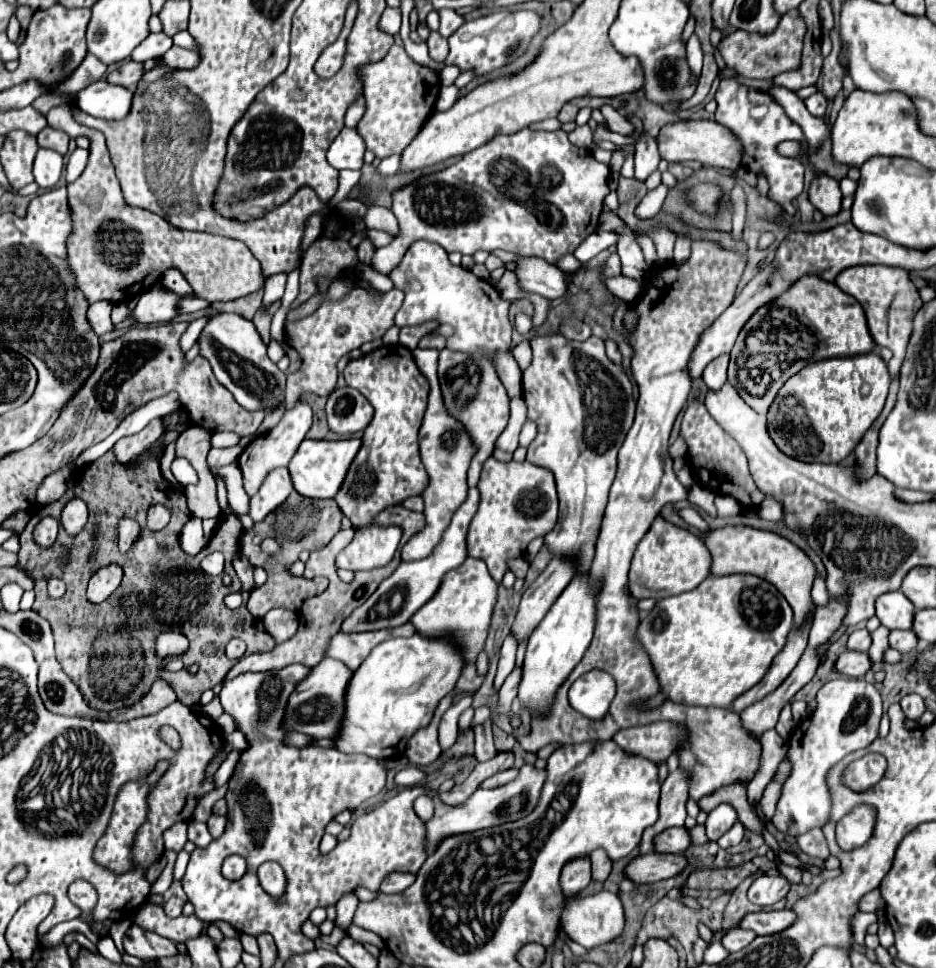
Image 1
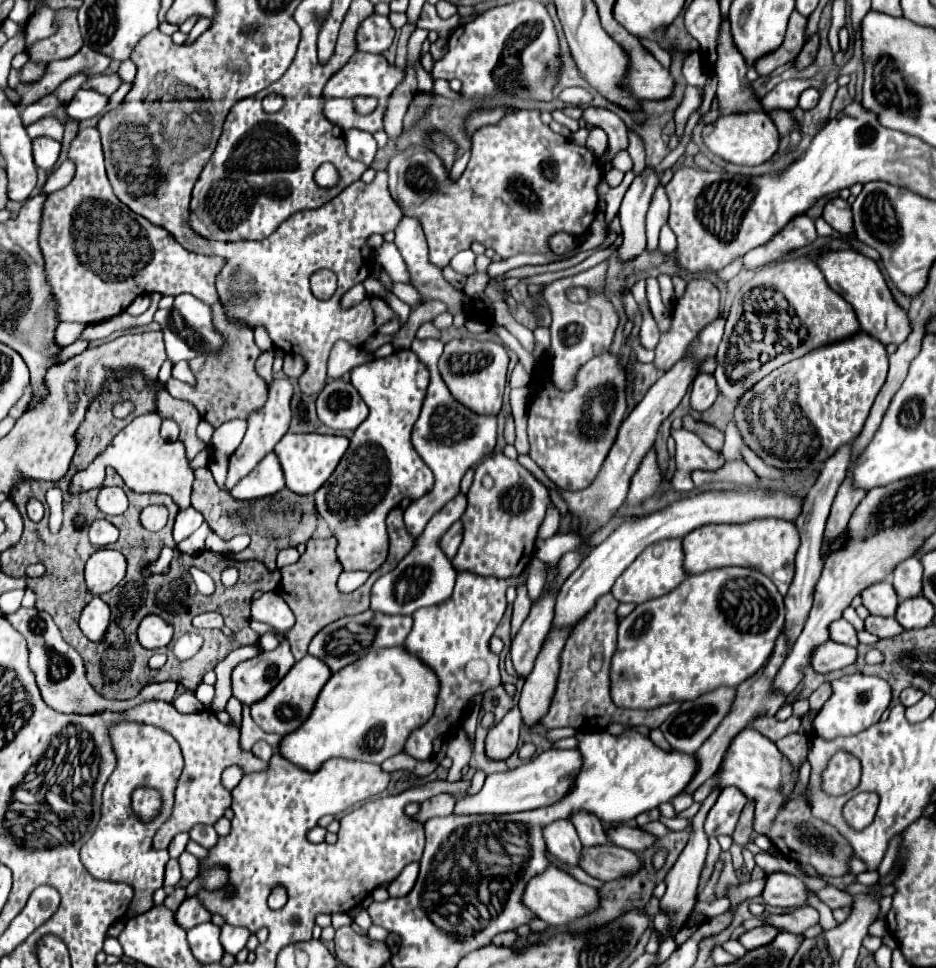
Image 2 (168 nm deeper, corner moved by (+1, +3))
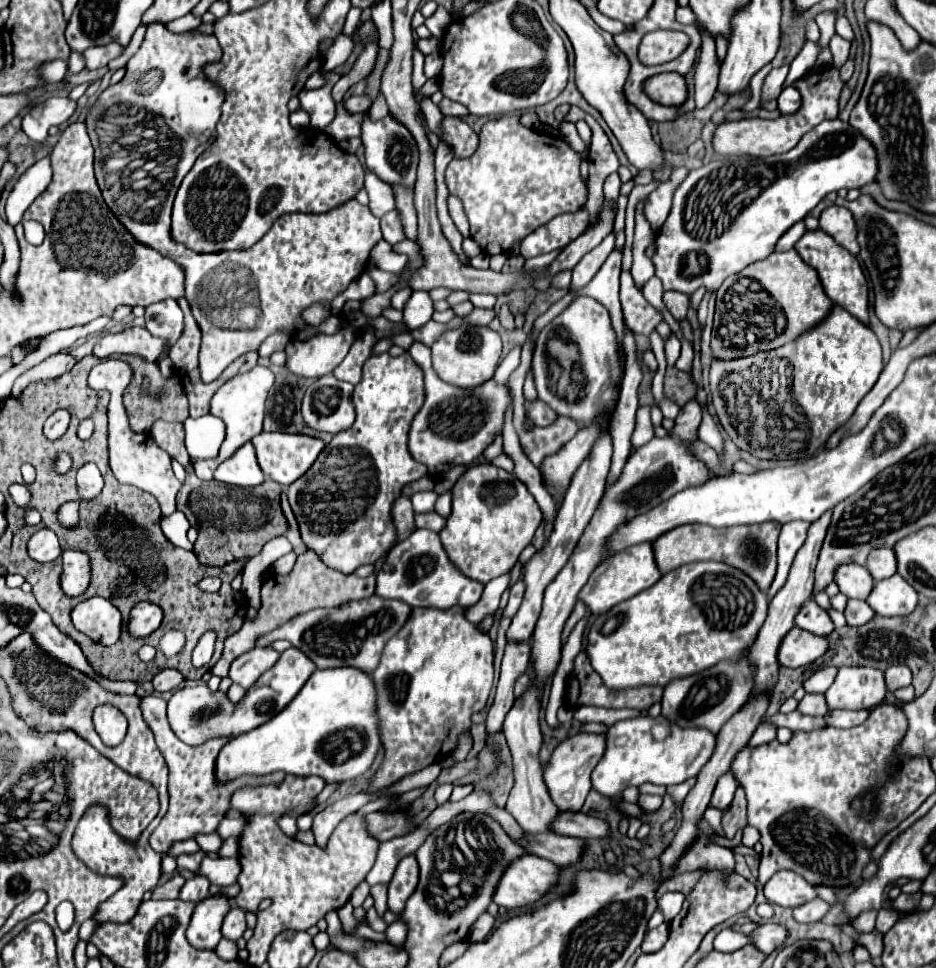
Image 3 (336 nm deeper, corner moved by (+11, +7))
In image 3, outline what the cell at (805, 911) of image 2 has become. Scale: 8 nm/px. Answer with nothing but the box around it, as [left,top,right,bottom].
[794,898,830,924]

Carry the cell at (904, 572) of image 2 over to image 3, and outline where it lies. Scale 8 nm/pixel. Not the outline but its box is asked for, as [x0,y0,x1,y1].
[868,548,898,582]

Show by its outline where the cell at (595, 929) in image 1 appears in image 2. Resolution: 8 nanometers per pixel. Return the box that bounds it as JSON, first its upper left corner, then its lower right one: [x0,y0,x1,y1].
[522,866,598,926]

